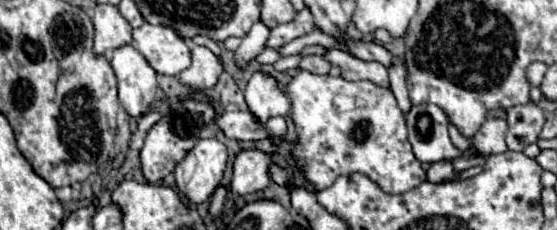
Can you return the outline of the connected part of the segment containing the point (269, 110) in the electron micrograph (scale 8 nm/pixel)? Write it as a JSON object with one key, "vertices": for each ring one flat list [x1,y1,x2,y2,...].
{"vertices":[[258,71,252,75,246,87,246,103,250,107,250,113,256,113,260,121,268,121,274,115,286,115,290,113,290,99,280,89,278,79,270,73]]}

